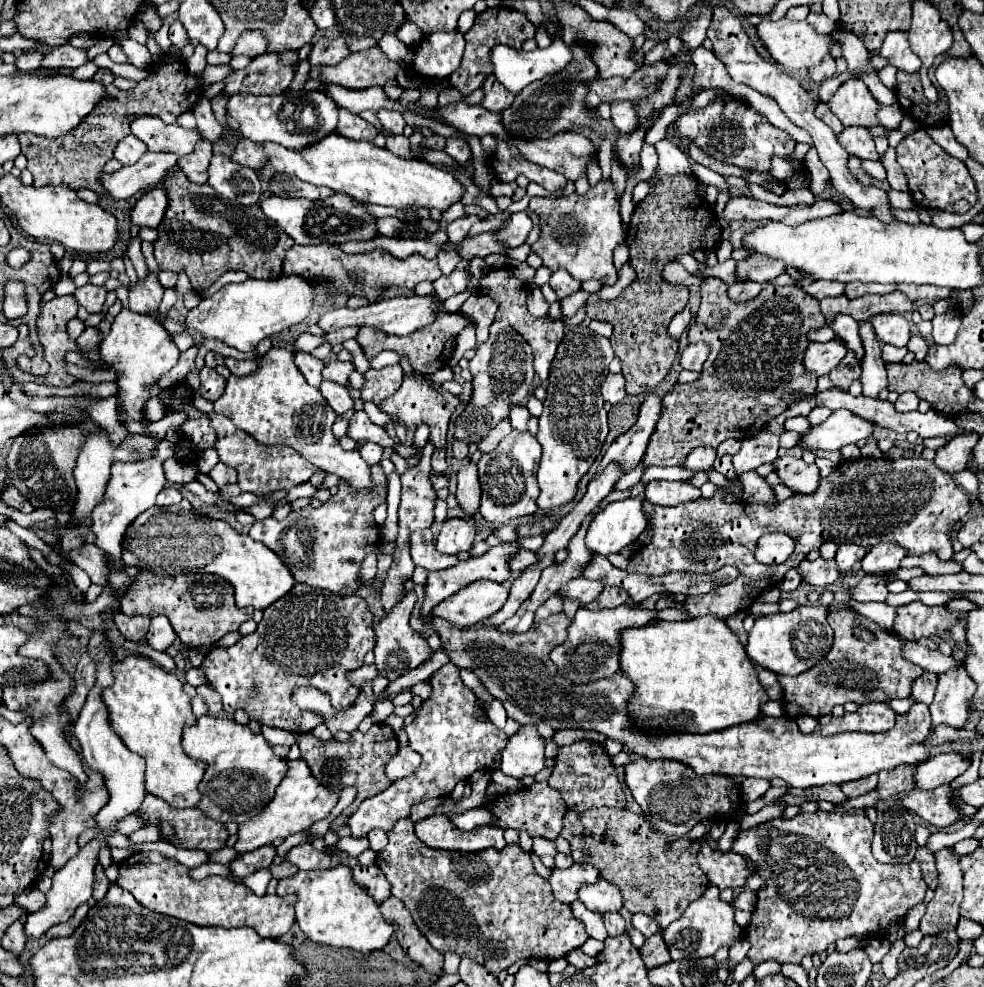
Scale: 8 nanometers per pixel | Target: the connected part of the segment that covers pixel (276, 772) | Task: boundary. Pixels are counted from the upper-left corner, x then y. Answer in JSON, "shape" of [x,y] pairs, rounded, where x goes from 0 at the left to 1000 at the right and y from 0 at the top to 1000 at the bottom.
{"shape":[[[212,723],[200,727],[196,736],[190,736],[186,740],[184,756],[194,768],[210,774],[208,786],[202,792],[204,811],[200,813],[200,819],[214,831],[229,829],[218,831],[225,835],[231,833],[245,835],[263,825],[267,817],[277,809],[279,798],[284,796],[292,782],[290,770],[282,768],[275,762],[271,750],[265,744],[257,744],[253,736],[241,734],[237,727]]]}

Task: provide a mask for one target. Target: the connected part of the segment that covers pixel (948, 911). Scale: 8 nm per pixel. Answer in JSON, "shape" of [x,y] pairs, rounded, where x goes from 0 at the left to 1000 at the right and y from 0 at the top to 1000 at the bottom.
{"shape":[[[962,859],[950,865],[954,881],[954,898],[950,910],[942,916],[942,924],[936,930],[934,942],[940,948],[971,942],[975,932],[975,916],[979,912],[979,890],[975,881],[975,867]]]}

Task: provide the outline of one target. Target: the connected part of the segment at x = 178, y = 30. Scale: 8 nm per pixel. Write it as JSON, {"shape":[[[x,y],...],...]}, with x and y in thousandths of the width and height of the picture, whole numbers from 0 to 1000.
{"shape":[[[178,20],[174,24],[174,30],[172,30],[172,39],[176,43],[176,47],[180,47],[182,51],[186,51],[190,45],[192,45],[192,39],[190,39],[190,32],[186,28],[186,24],[182,20]]]}

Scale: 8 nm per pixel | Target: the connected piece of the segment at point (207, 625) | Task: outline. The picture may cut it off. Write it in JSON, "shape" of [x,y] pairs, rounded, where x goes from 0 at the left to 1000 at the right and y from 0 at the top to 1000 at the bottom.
{"shape":[[[141,580],[139,590],[123,606],[123,620],[129,624],[145,622],[151,626],[160,622],[170,624],[182,648],[192,657],[214,657],[229,642],[239,640],[249,628],[257,626],[257,616],[241,616],[235,594],[225,586],[214,586],[214,582],[162,586],[151,580]]]}

